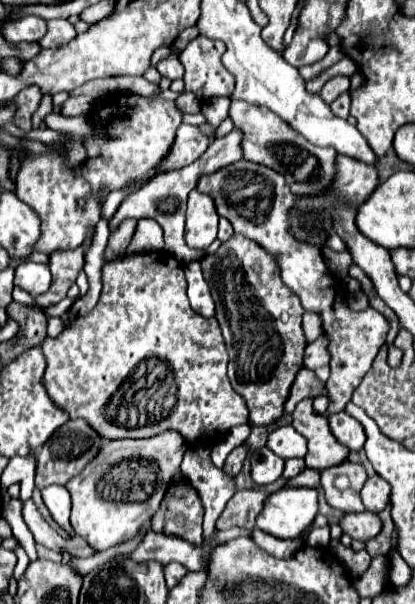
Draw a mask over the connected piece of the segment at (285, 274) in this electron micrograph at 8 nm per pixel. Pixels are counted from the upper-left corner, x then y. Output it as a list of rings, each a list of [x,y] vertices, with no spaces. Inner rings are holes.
[[[239,160],[221,168],[219,172],[201,176],[197,180],[197,190],[213,198],[219,216],[227,218],[235,232],[259,242],[263,248],[279,258],[283,282],[301,298],[301,304],[307,312],[315,312],[323,318],[323,330],[329,338],[331,352],[331,376],[327,380],[331,400],[327,416],[345,410],[345,404],[351,400],[353,390],[361,384],[361,378],[367,374],[373,358],[385,344],[389,320],[375,308],[351,312],[343,300],[343,288],[323,262],[321,248],[315,248],[313,244],[303,244],[303,240],[295,240],[295,236],[291,236],[289,212],[295,204],[295,196],[291,194],[287,182],[283,180],[283,176],[279,176],[279,172],[263,164]],[[249,182],[271,182],[271,198],[249,198]]]

